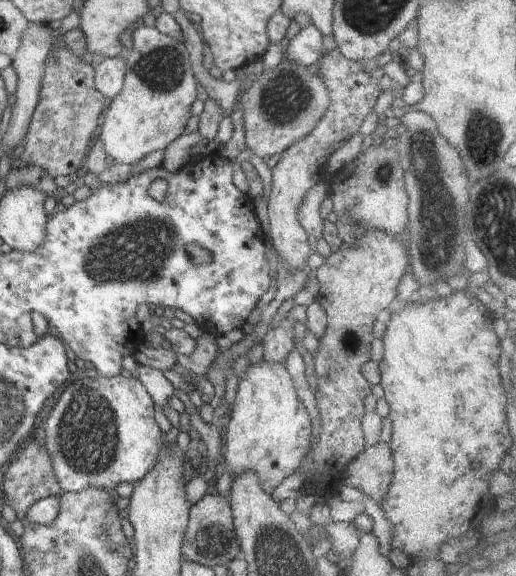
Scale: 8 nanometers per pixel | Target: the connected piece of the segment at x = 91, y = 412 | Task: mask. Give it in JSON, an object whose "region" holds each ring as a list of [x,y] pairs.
{"region":[[[118,375],[111,379],[72,378],[72,383],[60,394],[44,423],[45,449],[51,458],[53,471],[62,491],[79,493],[87,488],[101,488],[113,493],[122,483],[134,483],[143,479],[161,455],[165,434],[154,419],[155,402],[138,379]]]}

